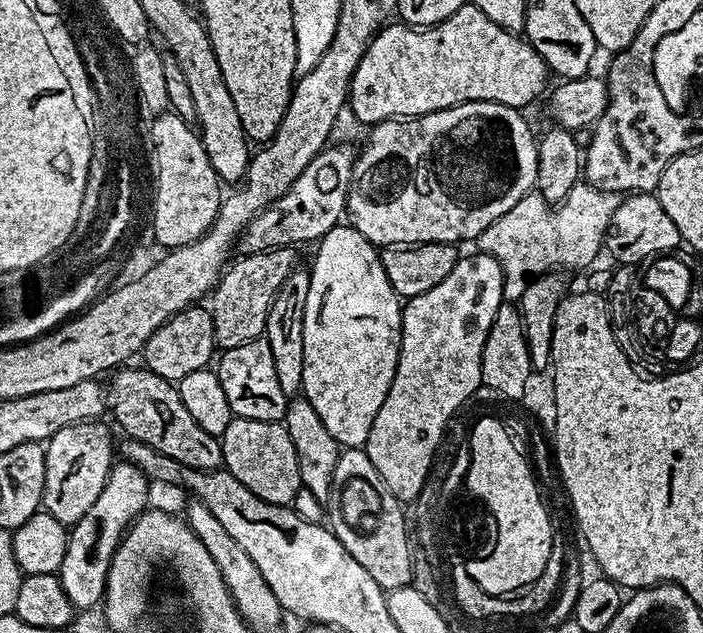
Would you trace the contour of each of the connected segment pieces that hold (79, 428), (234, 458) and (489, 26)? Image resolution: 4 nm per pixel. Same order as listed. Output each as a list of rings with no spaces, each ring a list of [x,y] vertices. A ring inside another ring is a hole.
[[[84,420],[80,424],[71,424],[58,434],[54,434],[46,442],[46,478],[44,479],[43,511],[50,513],[58,522],[71,526],[94,506],[98,494],[102,494],[102,486],[106,486],[106,478],[114,463],[114,444],[112,436],[104,422]]]
[[[233,418],[230,426],[226,426],[222,443],[223,467],[234,474],[234,478],[238,478],[246,490],[266,502],[291,505],[302,485],[298,474],[298,454],[294,454],[294,442],[290,442],[290,434],[284,429],[283,423]]]
[[[465,2],[458,11],[450,14],[450,18],[428,28],[414,28],[403,22],[395,23],[381,27],[372,37],[366,54],[362,54],[362,62],[352,76],[350,112],[352,108],[360,124],[371,126],[384,120],[430,114],[443,108],[453,108],[456,104],[464,104],[467,100],[498,102],[511,108],[523,109],[524,104],[543,94],[544,87],[545,92],[549,87],[548,65],[532,49],[527,39],[490,22],[490,18],[486,18],[486,14],[482,14],[482,10],[478,10],[470,2]]]

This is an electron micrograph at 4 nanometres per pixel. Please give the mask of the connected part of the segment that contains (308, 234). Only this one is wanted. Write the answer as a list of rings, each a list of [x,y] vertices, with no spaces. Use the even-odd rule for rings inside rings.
[[[329,143],[298,174],[294,186],[282,194],[269,208],[263,208],[239,234],[234,245],[240,256],[253,256],[259,252],[273,252],[275,248],[292,248],[319,240],[345,219],[348,207],[348,187],[352,181],[357,149],[348,144]]]

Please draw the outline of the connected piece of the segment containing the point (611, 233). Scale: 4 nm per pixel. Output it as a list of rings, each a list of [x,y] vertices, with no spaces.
[[[634,192],[625,195],[614,210],[608,233],[604,235],[606,252],[609,252],[616,262],[633,266],[643,265],[649,258],[671,253],[676,250],[672,248],[681,247],[681,244],[678,226],[670,222],[670,214],[662,210],[662,202],[651,192]]]

